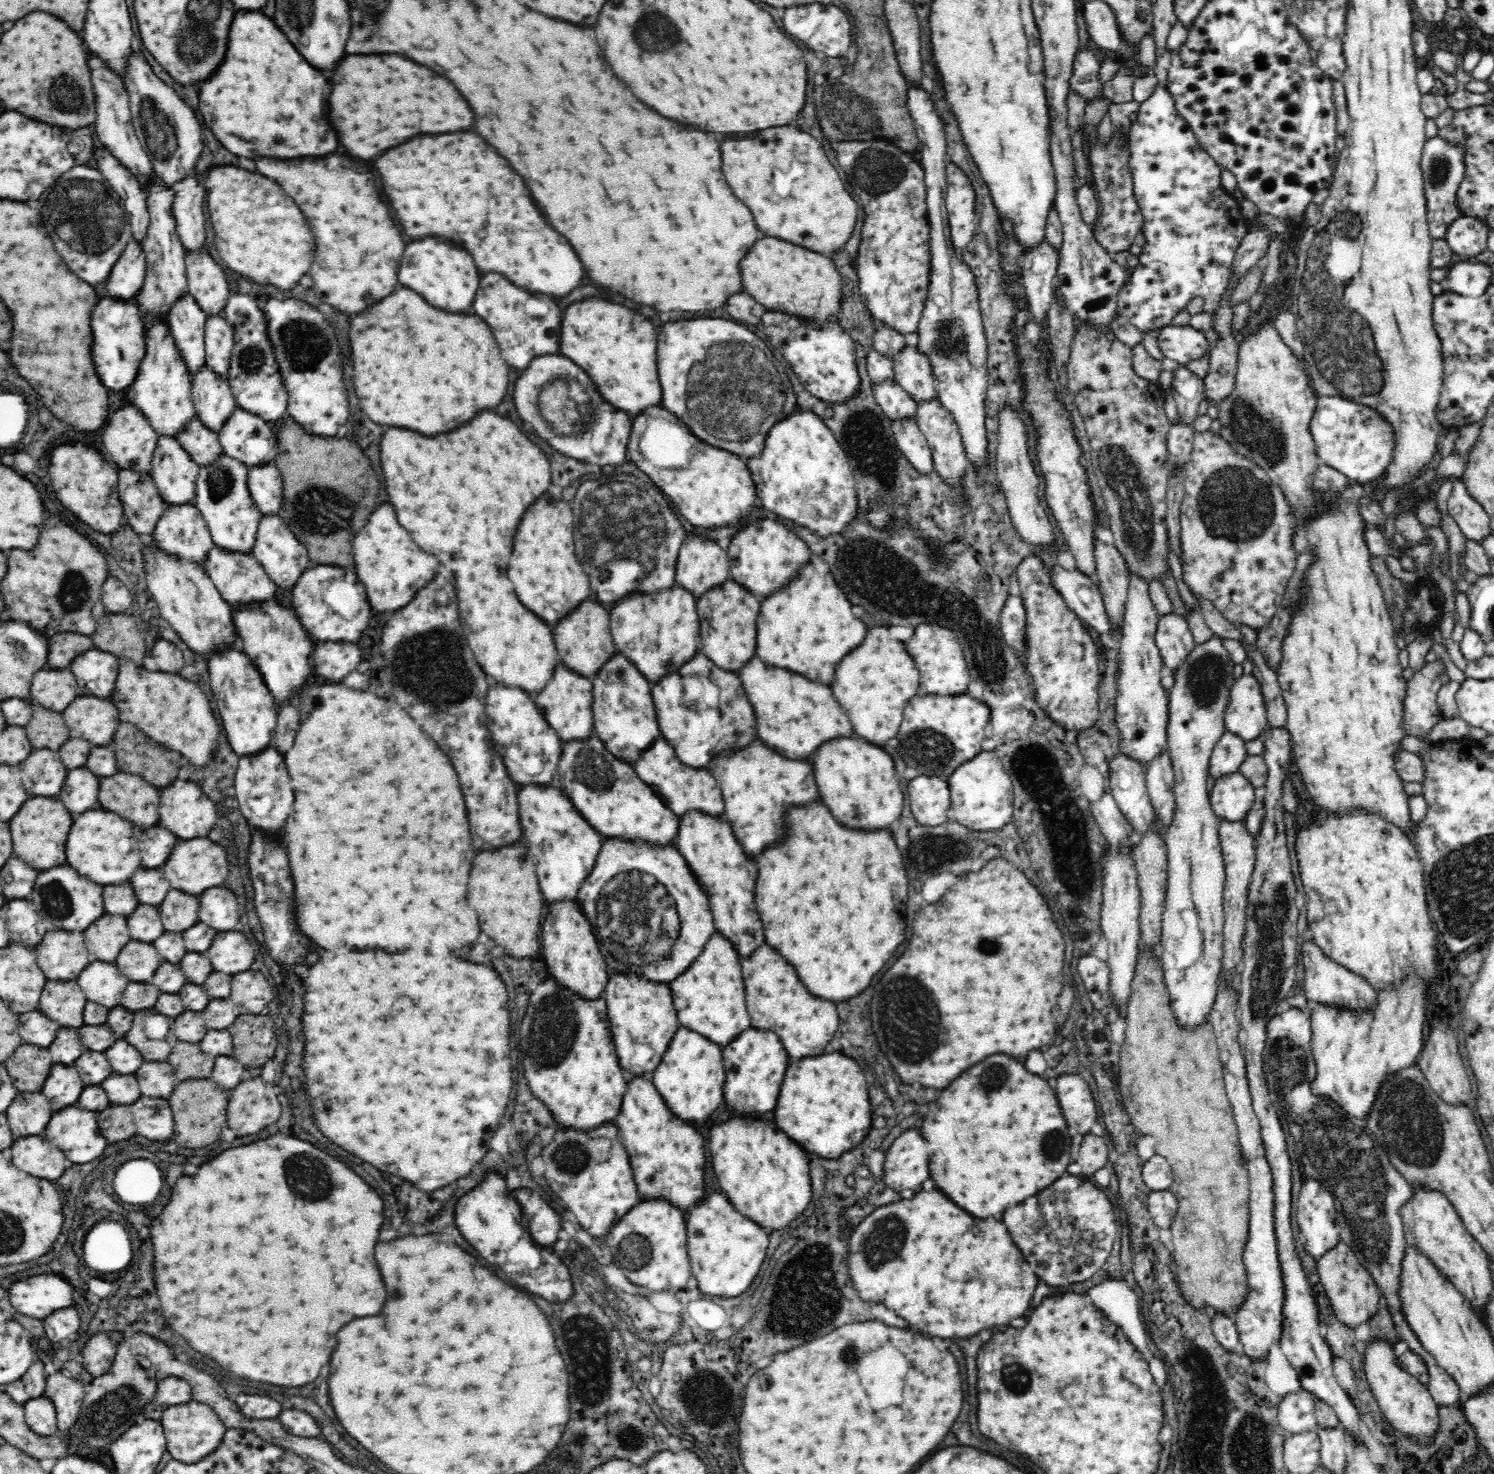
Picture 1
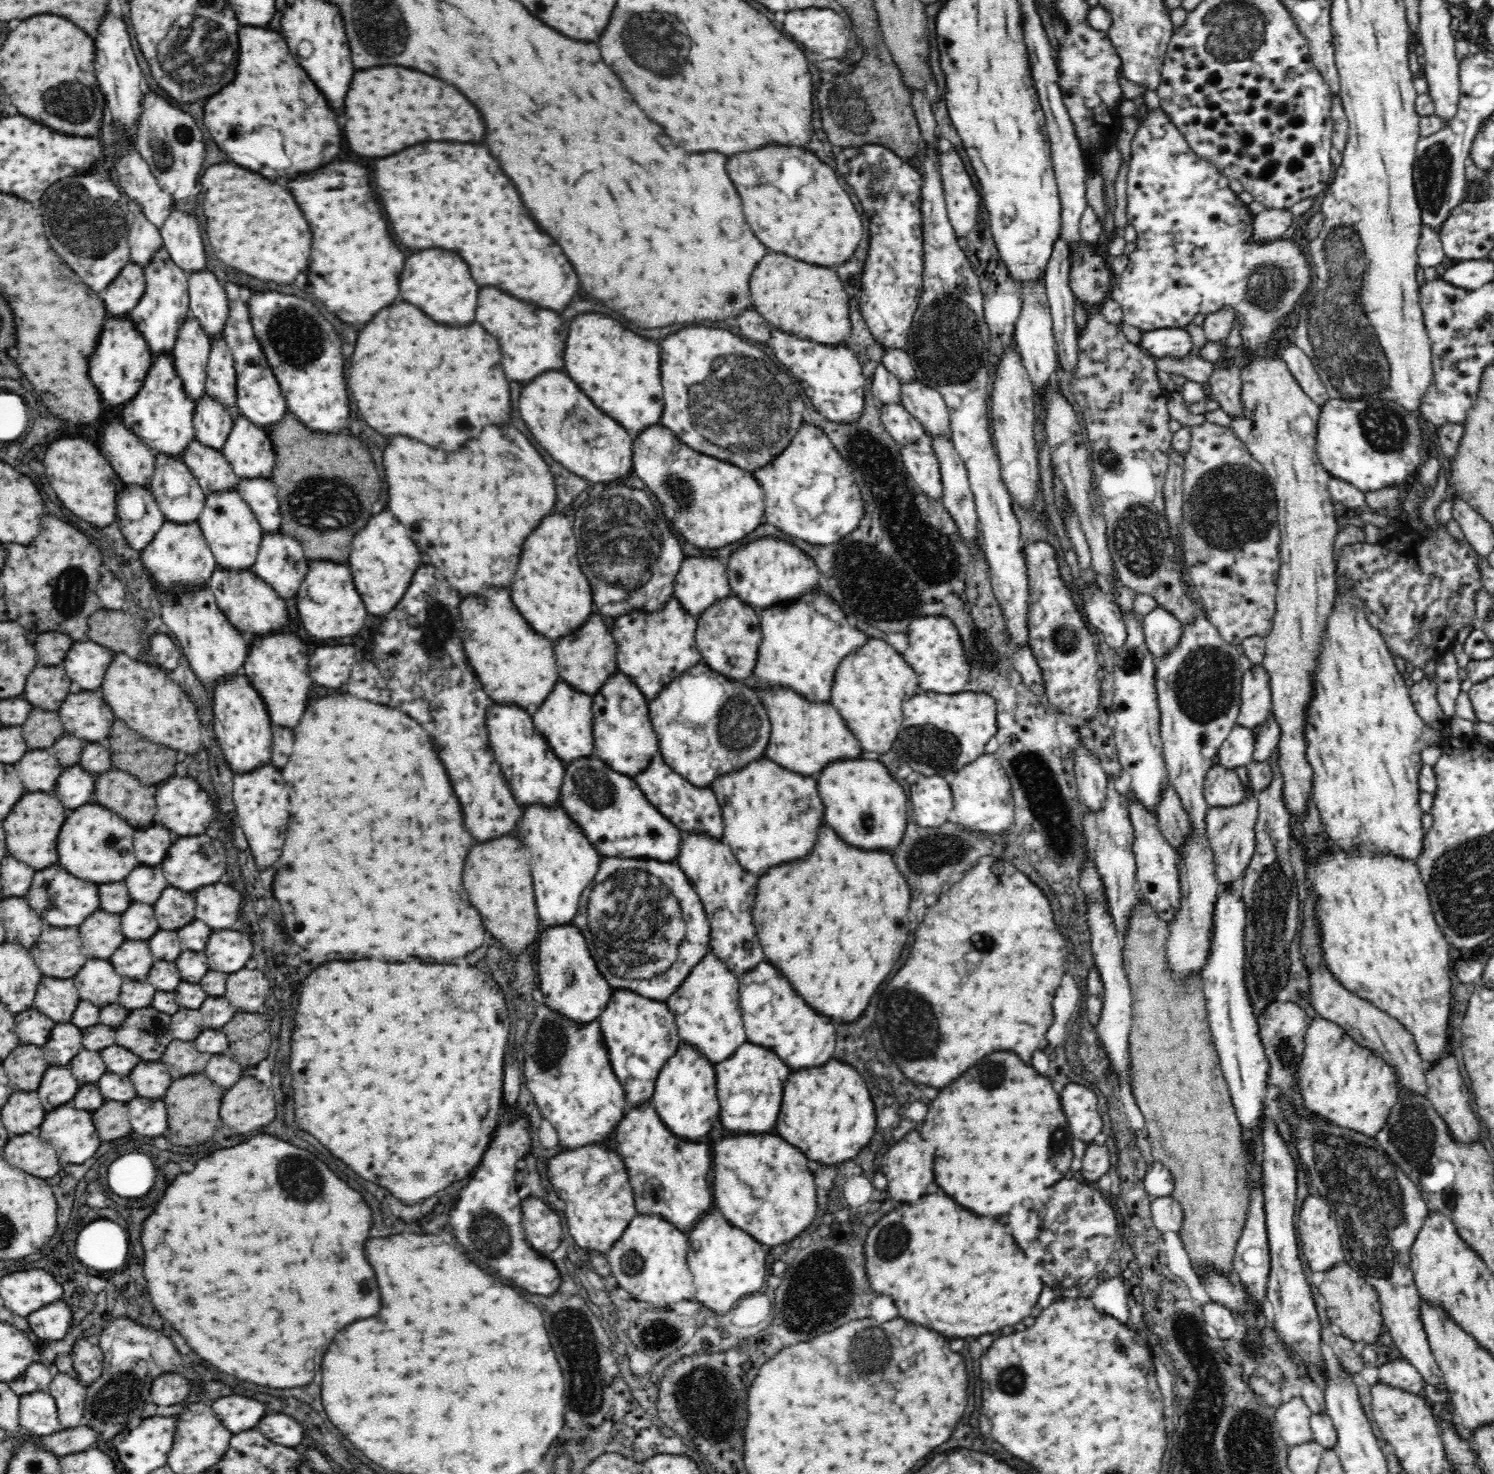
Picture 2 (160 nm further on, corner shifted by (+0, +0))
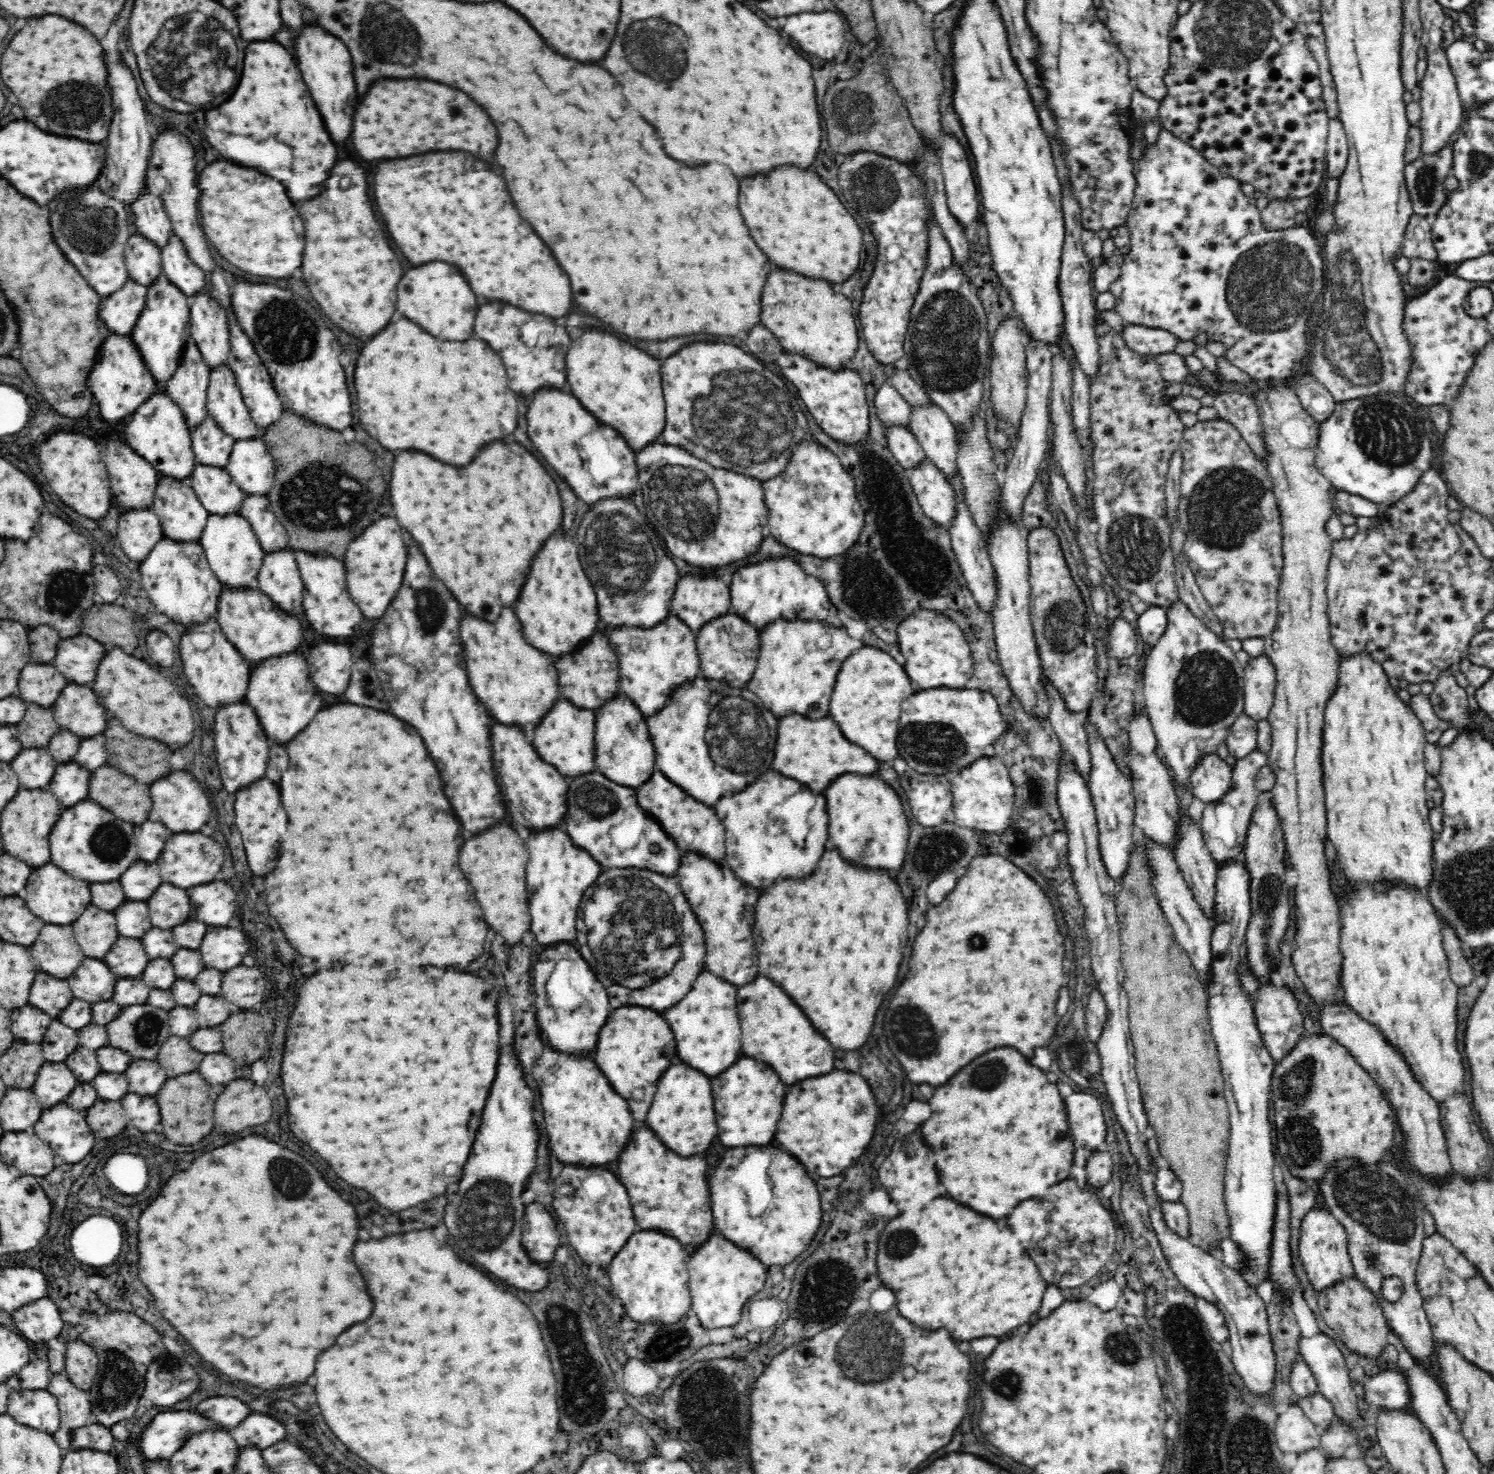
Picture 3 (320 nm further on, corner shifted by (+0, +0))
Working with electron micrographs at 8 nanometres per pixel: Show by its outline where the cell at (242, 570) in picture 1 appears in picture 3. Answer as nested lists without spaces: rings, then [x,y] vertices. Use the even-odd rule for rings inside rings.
[[[223,588],[218,601],[216,619],[228,641],[252,666],[280,654],[295,653],[304,640],[302,626],[296,617],[292,618],[292,615],[278,609],[272,599],[258,588]]]

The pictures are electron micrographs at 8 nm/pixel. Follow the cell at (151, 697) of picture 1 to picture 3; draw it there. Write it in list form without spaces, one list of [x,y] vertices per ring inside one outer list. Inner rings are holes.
[[[120,648],[110,650],[100,662],[100,668],[96,670],[94,678],[94,692],[106,706],[108,716],[118,718],[128,730],[134,730],[148,738],[156,738],[166,744],[186,744],[192,738],[192,708],[190,702],[180,694],[178,686],[174,686],[164,674],[160,674],[150,664],[128,656]]]

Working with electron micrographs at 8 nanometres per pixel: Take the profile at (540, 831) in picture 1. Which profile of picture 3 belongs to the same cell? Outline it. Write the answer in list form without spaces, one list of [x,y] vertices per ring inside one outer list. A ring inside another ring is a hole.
[[[563,826],[534,832],[526,844],[530,850],[530,864],[526,868],[526,884],[530,892],[530,930],[536,944],[541,950],[560,943],[574,944],[579,910],[602,868],[588,852],[572,845]]]

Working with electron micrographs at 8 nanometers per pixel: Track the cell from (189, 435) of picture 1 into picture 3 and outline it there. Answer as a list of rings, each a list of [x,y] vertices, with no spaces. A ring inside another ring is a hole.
[[[197,464],[189,484],[209,515],[240,514],[246,493],[234,483],[226,468]]]

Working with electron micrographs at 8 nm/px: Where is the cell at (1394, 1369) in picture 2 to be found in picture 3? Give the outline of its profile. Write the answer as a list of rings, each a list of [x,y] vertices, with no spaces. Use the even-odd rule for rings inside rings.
[[[1400,1370],[1381,1371],[1362,1387],[1364,1401],[1378,1414],[1405,1409],[1408,1405],[1408,1383]]]

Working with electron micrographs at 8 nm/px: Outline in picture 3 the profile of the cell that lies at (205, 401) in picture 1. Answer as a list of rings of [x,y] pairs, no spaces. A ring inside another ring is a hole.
[[[210,416],[191,432],[191,445],[196,464],[226,468],[234,444],[234,439],[220,431]]]

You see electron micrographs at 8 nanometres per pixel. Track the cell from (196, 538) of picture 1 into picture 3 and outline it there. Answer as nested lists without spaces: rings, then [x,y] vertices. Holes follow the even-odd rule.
[[[162,538],[139,564],[141,582],[156,610],[170,621],[191,627],[216,619],[223,584],[212,573],[204,549],[198,543],[180,543]]]

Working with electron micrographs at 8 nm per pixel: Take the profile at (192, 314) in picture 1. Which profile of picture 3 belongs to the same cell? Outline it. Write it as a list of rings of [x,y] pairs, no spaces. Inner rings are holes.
[[[190,340],[185,344],[176,374],[166,381],[164,393],[184,413],[190,434],[208,417],[207,390],[210,371],[208,365],[202,361],[196,343]]]

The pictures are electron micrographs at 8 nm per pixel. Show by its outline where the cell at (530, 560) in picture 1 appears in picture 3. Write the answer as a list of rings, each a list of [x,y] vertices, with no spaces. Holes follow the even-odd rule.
[[[552,534],[532,562],[532,570],[516,602],[516,616],[524,628],[524,640],[552,656],[574,652],[598,628],[594,588],[578,562],[578,546],[566,534]]]

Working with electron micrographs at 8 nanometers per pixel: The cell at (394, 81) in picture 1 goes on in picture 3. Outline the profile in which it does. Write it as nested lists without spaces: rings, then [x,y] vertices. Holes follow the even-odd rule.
[[[378,80],[354,112],[352,142],[366,160],[404,158],[432,150],[464,150],[492,160],[498,136],[488,114],[462,90],[430,80]]]

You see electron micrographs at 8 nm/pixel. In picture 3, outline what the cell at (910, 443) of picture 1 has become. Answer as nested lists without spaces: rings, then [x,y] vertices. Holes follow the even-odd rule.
[[[926,458],[915,469],[907,472],[924,515],[949,532],[957,513],[957,498],[944,473]]]

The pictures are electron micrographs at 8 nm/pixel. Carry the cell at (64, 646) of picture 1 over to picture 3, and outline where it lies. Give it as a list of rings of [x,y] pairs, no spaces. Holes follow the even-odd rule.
[[[40,624],[28,629],[27,639],[30,649],[30,663],[51,664],[56,654],[56,644],[61,636],[50,625]]]

